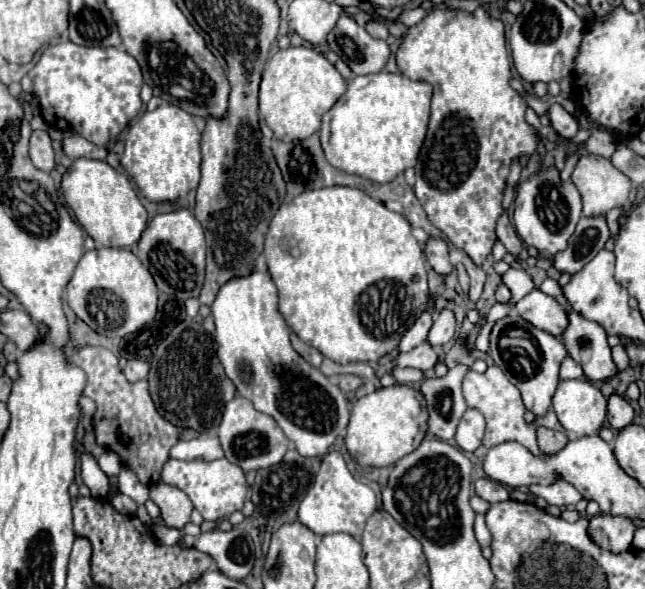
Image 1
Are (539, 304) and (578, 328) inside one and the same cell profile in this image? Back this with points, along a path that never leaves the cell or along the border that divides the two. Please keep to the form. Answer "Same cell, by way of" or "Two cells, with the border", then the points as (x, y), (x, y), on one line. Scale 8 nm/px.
Two cells, with the border (539, 288), (540, 292), (543, 292), (545, 295), (553, 296), (564, 306), (568, 313), (569, 324), (566, 330), (564, 330), (561, 339)

